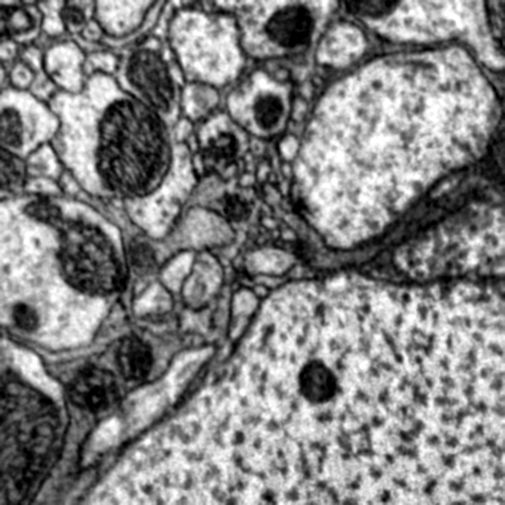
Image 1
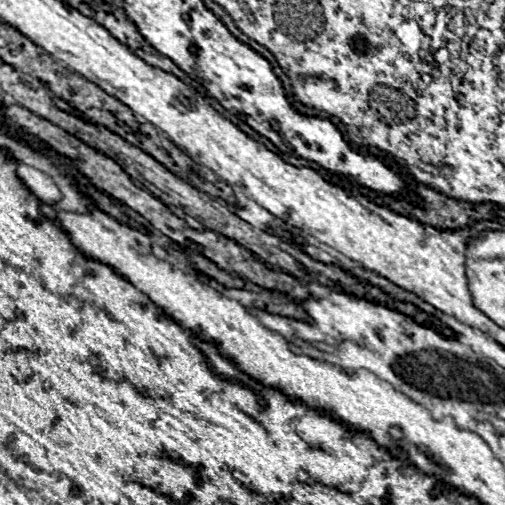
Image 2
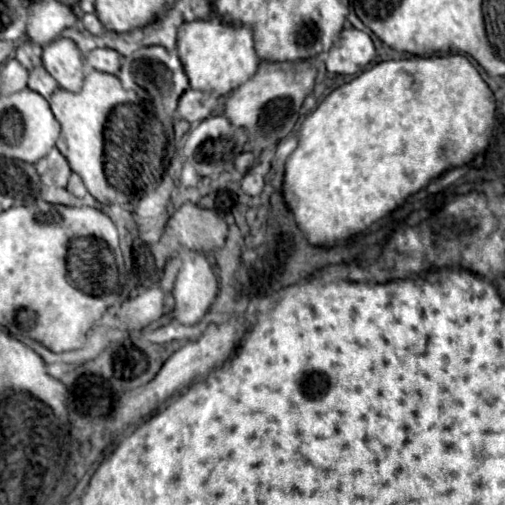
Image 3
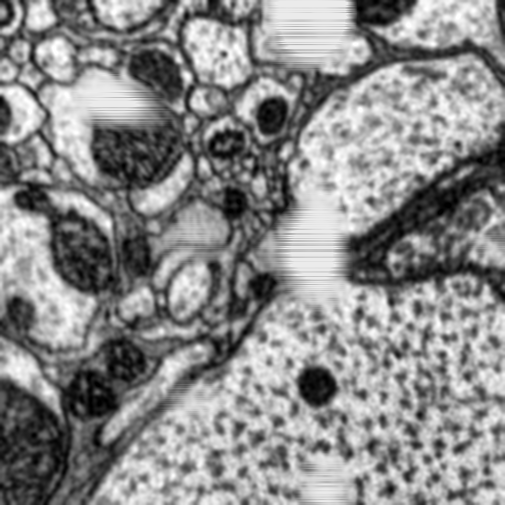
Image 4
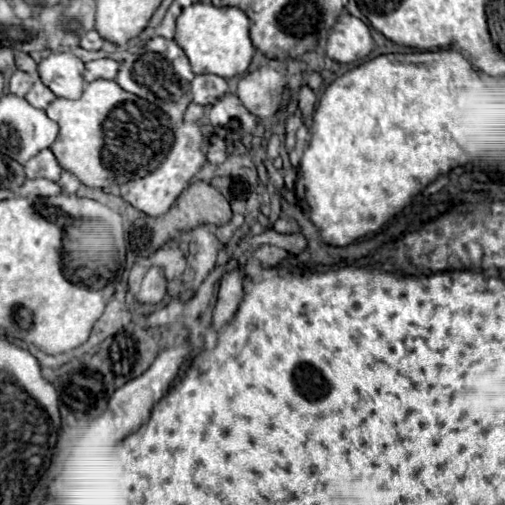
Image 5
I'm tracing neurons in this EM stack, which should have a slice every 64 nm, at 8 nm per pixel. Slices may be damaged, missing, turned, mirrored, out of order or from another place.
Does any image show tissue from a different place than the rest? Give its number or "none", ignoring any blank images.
2

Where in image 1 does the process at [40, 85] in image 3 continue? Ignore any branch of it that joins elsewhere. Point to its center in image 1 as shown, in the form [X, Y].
[43, 88]

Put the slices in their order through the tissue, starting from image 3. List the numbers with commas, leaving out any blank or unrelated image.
3, 4, 1, 5

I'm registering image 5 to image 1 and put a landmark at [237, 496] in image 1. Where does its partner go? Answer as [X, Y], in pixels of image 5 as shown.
[227, 492]

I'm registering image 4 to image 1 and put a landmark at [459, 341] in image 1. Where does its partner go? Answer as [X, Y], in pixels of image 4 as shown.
[453, 334]

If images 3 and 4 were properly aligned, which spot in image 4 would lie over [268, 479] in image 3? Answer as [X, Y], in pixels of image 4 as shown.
[276, 482]

